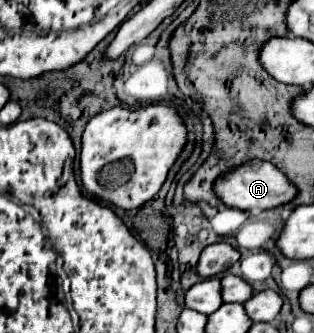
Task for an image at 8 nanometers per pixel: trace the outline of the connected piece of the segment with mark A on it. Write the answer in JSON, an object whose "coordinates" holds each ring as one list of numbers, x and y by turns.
{"coordinates":[[250,160,248,164,232,170,230,174,226,174,224,178,220,178,214,184,214,190,226,206,238,208,244,212,280,208,280,206,292,202,292,198,296,198,296,188,292,186,292,182,288,182,288,178,280,170,276,170,276,166,272,166,272,162,262,162,262,160]]}

